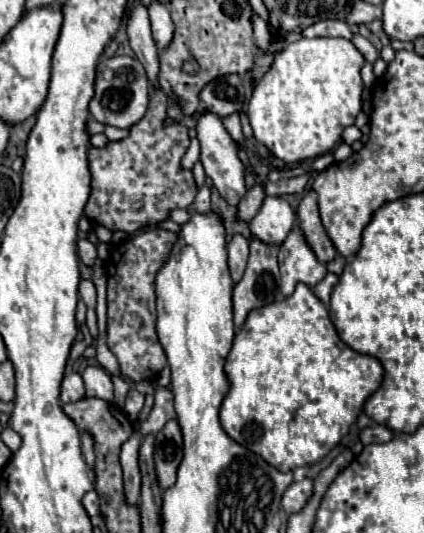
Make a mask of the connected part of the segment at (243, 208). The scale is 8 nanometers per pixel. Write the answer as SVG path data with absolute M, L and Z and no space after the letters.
M258 185L252 187L252 189L242 197L242 201L238 203L238 219L250 223L252 217L258 213L260 205L262 205L262 199L264 199L264 189L258 187Z

